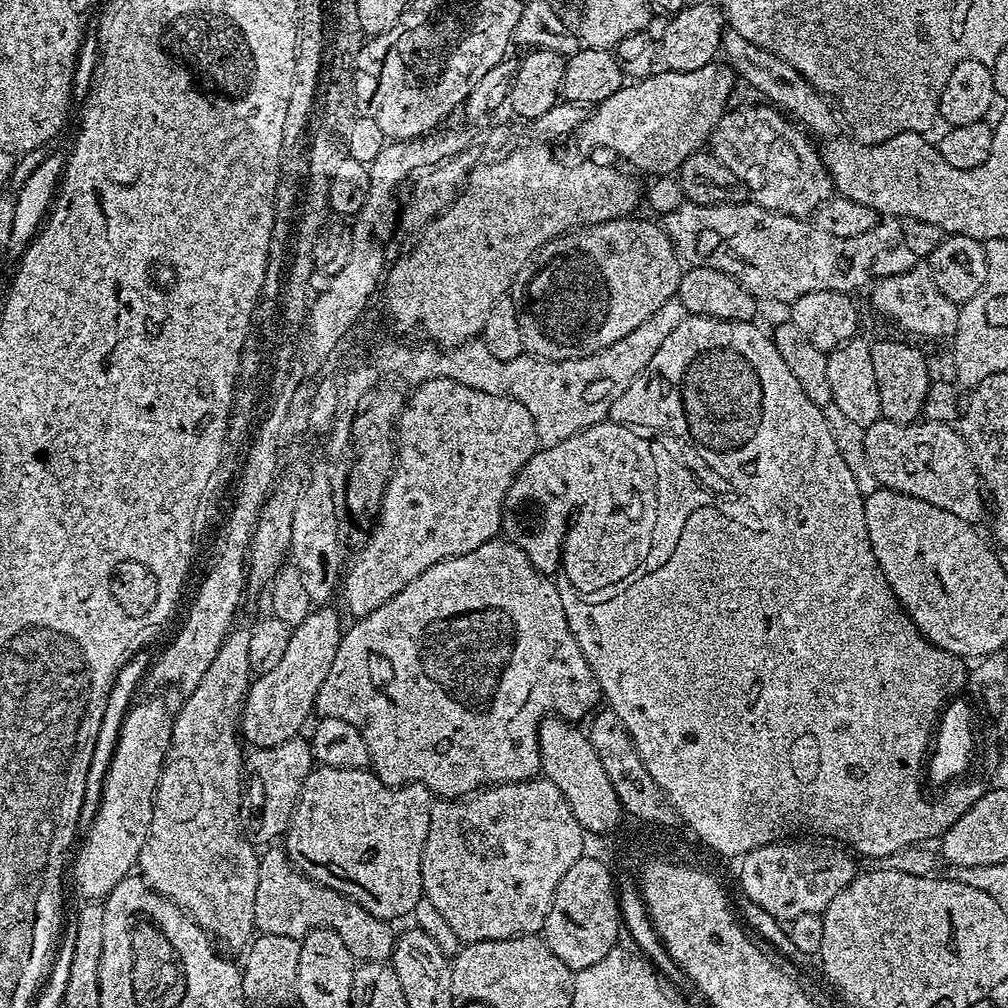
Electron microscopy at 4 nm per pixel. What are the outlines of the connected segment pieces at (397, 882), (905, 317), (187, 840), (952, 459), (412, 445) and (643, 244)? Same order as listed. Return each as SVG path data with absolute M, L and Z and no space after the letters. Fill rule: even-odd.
M313 767L300 791L292 823L282 840L288 861L308 880L350 898L374 918L397 922L422 904L422 846L430 830L432 792L425 784L391 788L368 768Z
M919 266L904 274L879 280L871 292L873 308L900 329L922 338L949 339L955 335L959 322L959 305L950 302L934 286L932 274L927 267Z
M240 626L232 628L216 653L213 664L206 670L206 674L203 674L197 688L183 697L184 705L181 706L180 713L178 711L175 713L172 725L172 741L168 747L168 757L164 759L164 769L156 787L156 800L152 804L150 830L148 831L146 842L140 851L140 859L138 861L139 875L152 885L154 891L180 905L205 932L211 934L217 941L219 941L218 939L225 940L230 947L241 947L240 949L243 949L253 939L254 929L256 928L256 923L254 922L254 890L258 890L258 866L260 865L260 856L257 849L248 843L247 839L242 835L242 824L240 828L239 822L236 821L236 815L239 814L240 808L242 812L242 781L245 779L245 753L243 751L240 752L242 740L238 733L240 730L240 718L244 711L244 699L248 697L250 677L253 675L253 670L250 666L250 636L251 631L247 627L245 629L240 628Z
M881 418L863 435L869 469L880 488L930 502L930 506L938 506L973 526L979 525L983 516L985 519L986 496L978 483L976 467L966 442L952 424L895 424Z
M439 377L426 380L407 398L408 408L399 409L394 429L396 466L380 499L376 525L360 553L347 561L342 572L344 604L356 618L378 610L378 606L410 586L414 578L430 570L430 566L470 554L478 546L497 539L501 535L506 494L520 468L538 451L530 412L511 396L487 396L470 386Z
M636 218L607 220L604 224L593 224L583 230L577 231L571 237L573 240L572 245L568 248L568 252L554 257L553 260L546 261L529 278L528 289L524 292L524 301L519 301L518 304L518 326L522 330L524 352L529 357L539 358L544 362L559 362L562 360L578 360L587 356L597 356L603 348L609 348L610 346L614 346L616 342L622 342L622 338L626 338L626 334L632 333L633 330L638 330L638 326L642 326L642 322L646 322L646 318L650 318L650 314L662 310L662 306L666 306L666 302L673 299L679 293L680 281L682 279L682 264L673 251L672 245L666 239L665 233L659 227L656 229L654 225L647 224L644 220L632 219Z

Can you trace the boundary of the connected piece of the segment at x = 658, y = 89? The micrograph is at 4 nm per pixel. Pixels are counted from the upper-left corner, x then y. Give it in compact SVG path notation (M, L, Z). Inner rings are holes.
M720 62L693 72L658 72L637 79L640 81L633 88L621 86L606 102L595 105L582 133L586 143L609 148L638 171L656 172L652 174L662 177L675 173L690 154L709 143L712 131L729 107L734 73Z

